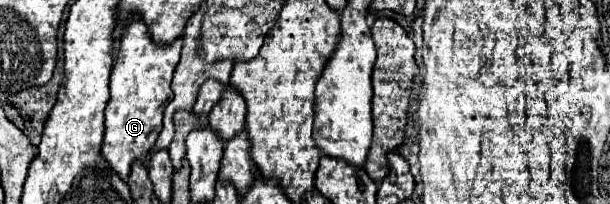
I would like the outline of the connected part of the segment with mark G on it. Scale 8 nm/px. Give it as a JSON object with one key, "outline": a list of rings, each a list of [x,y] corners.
{"outline":[[[137,17],[127,23],[127,29],[121,35],[117,61],[111,69],[111,97],[105,107],[105,137],[101,155],[125,183],[133,161],[145,157],[153,149],[163,129],[163,111],[173,99],[171,77],[177,67],[179,53],[181,39],[171,45],[155,45],[145,23]]]}

